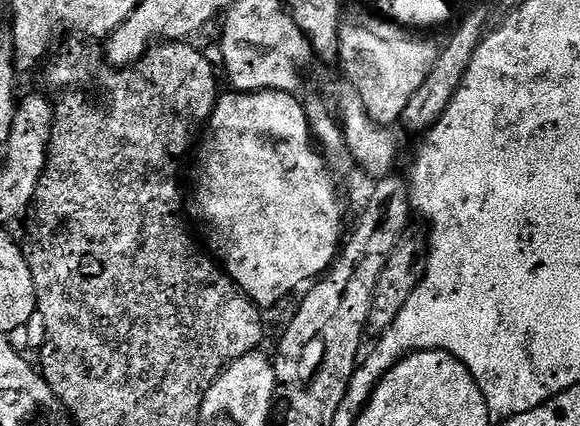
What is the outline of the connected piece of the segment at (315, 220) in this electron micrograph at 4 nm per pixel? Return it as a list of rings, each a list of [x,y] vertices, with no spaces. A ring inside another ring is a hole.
[[[230,90],[230,93],[219,95],[218,104],[204,129],[204,139],[198,152],[198,189],[194,192],[194,212],[210,239],[209,251],[216,257],[217,263],[226,273],[238,283],[238,288],[252,303],[263,310],[269,310],[273,304],[278,304],[289,292],[297,290],[301,284],[309,285],[317,281],[329,269],[340,255],[342,236],[342,200],[338,197],[335,177],[322,159],[322,153],[312,146],[312,137],[308,118],[302,109],[302,100],[297,95],[288,92],[240,92]]]

